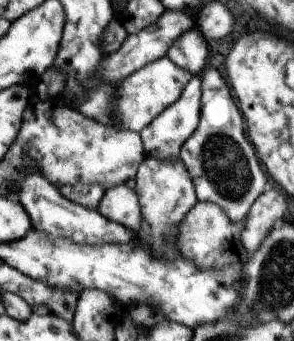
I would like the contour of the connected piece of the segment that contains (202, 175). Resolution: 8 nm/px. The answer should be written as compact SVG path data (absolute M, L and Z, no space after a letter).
M207 69L200 75L201 101L199 104L199 121L195 131L181 145L179 158L185 166L185 171L191 178L197 200L215 203L231 221L243 221L251 204L268 188L267 179L258 166L256 153L246 137L244 121L240 109L235 105L227 83L219 71Z

